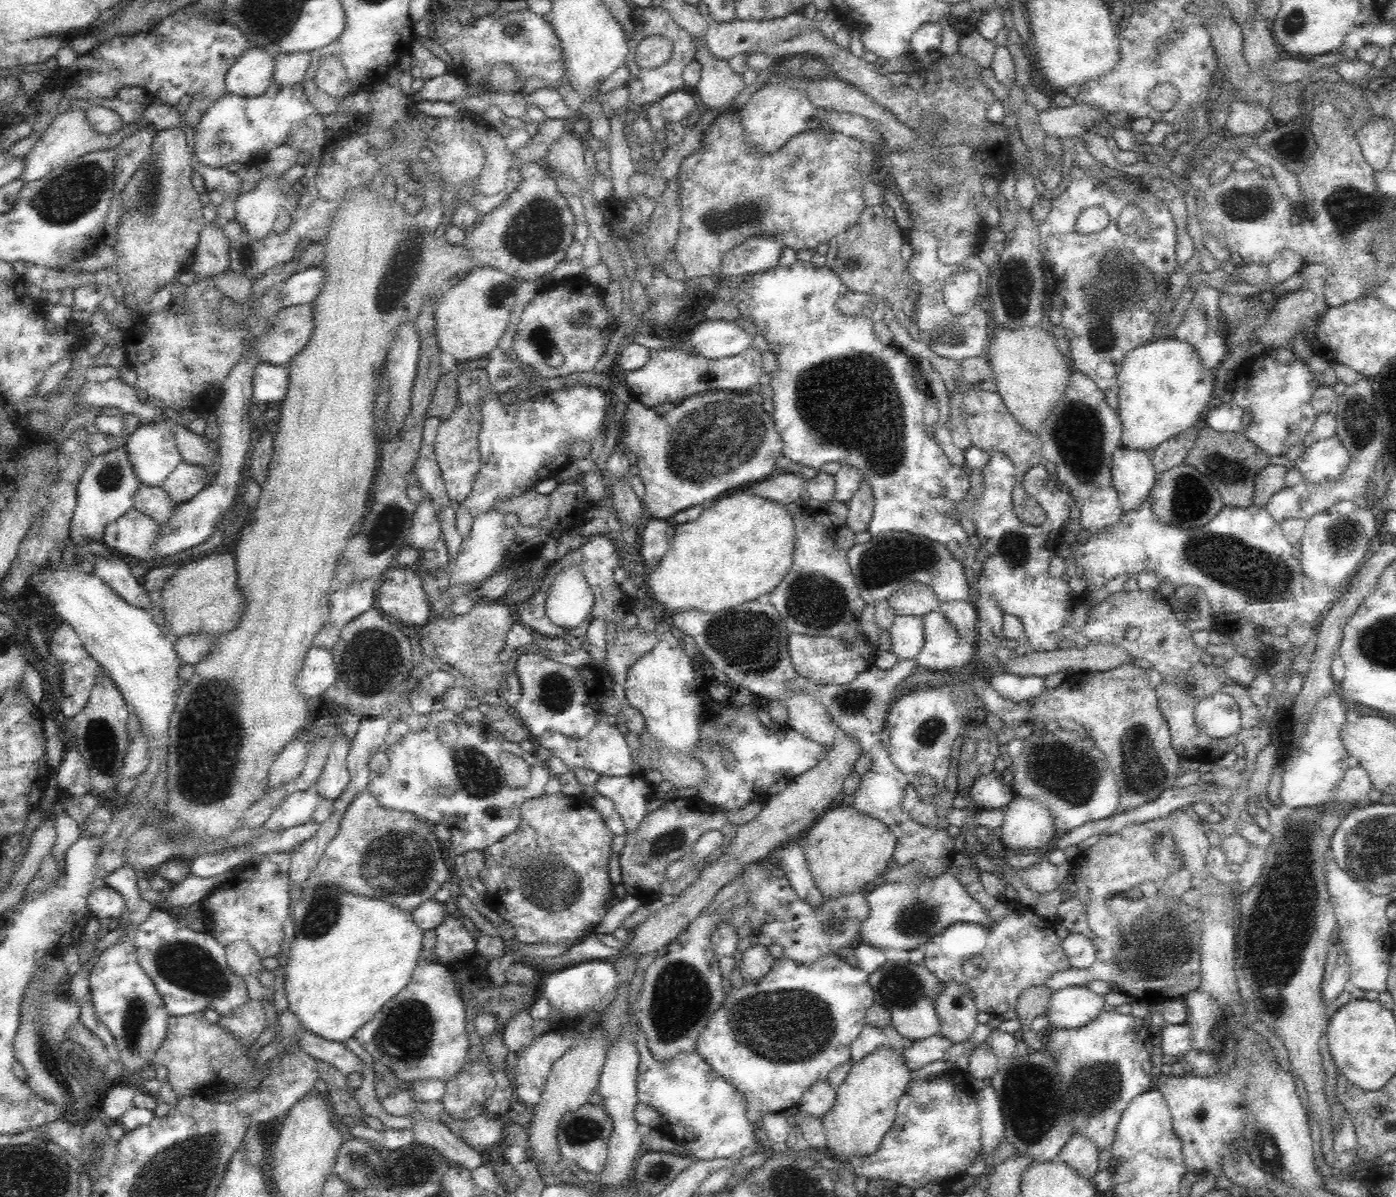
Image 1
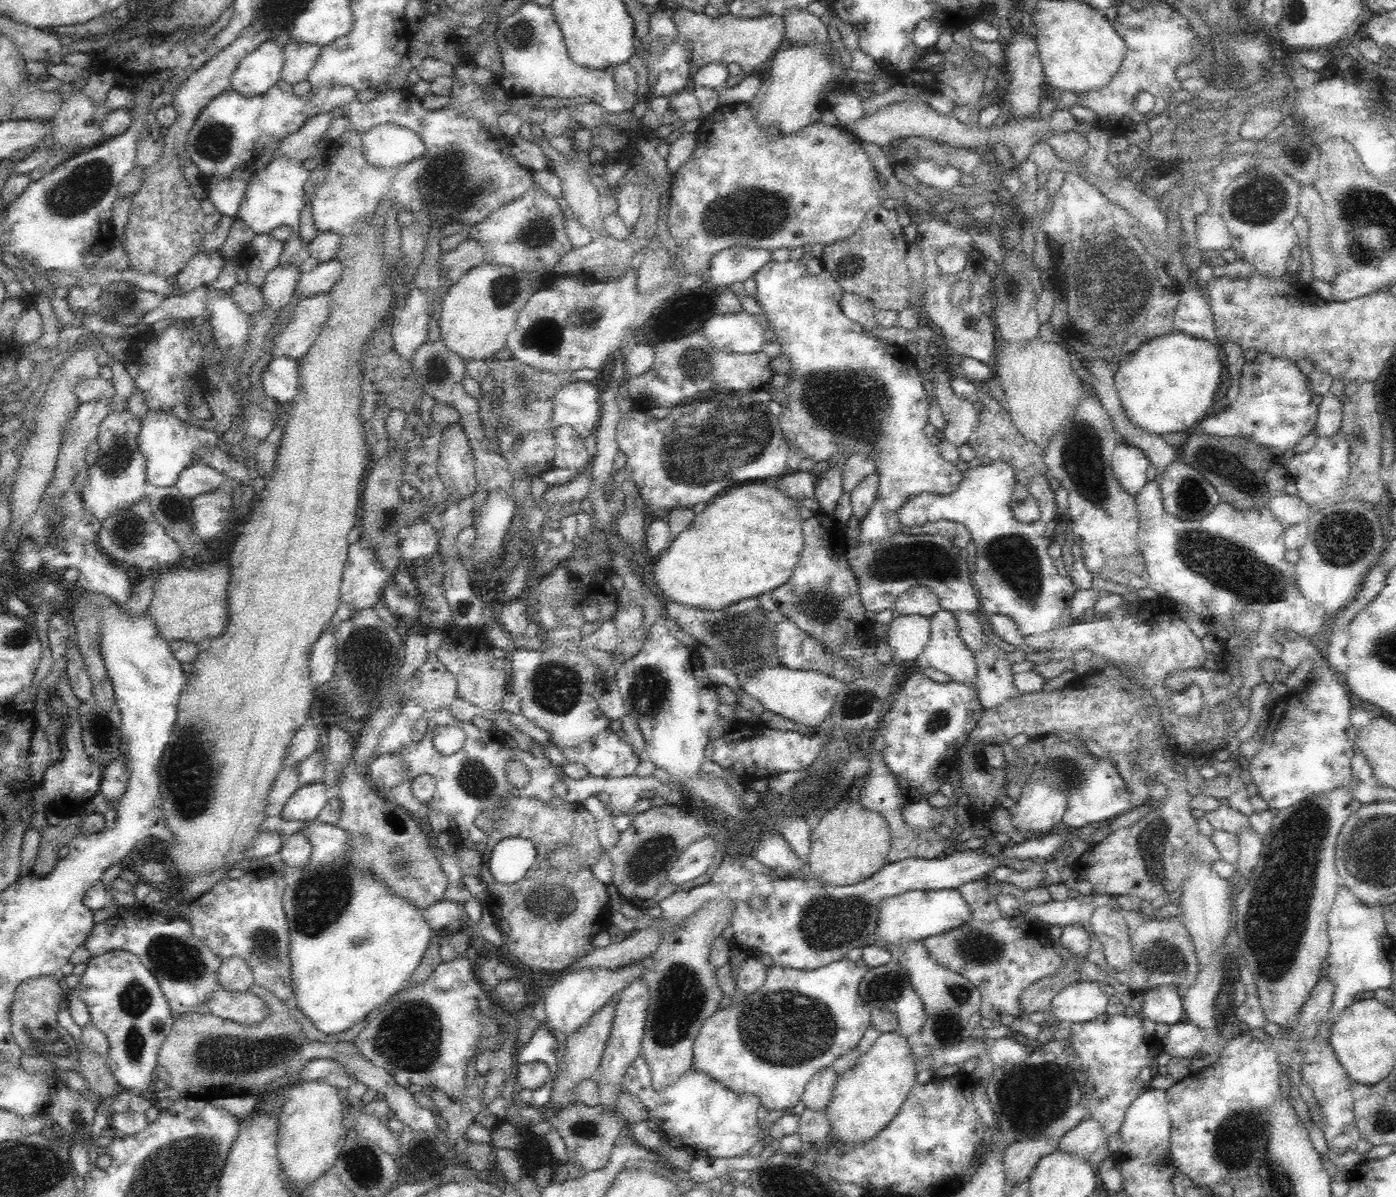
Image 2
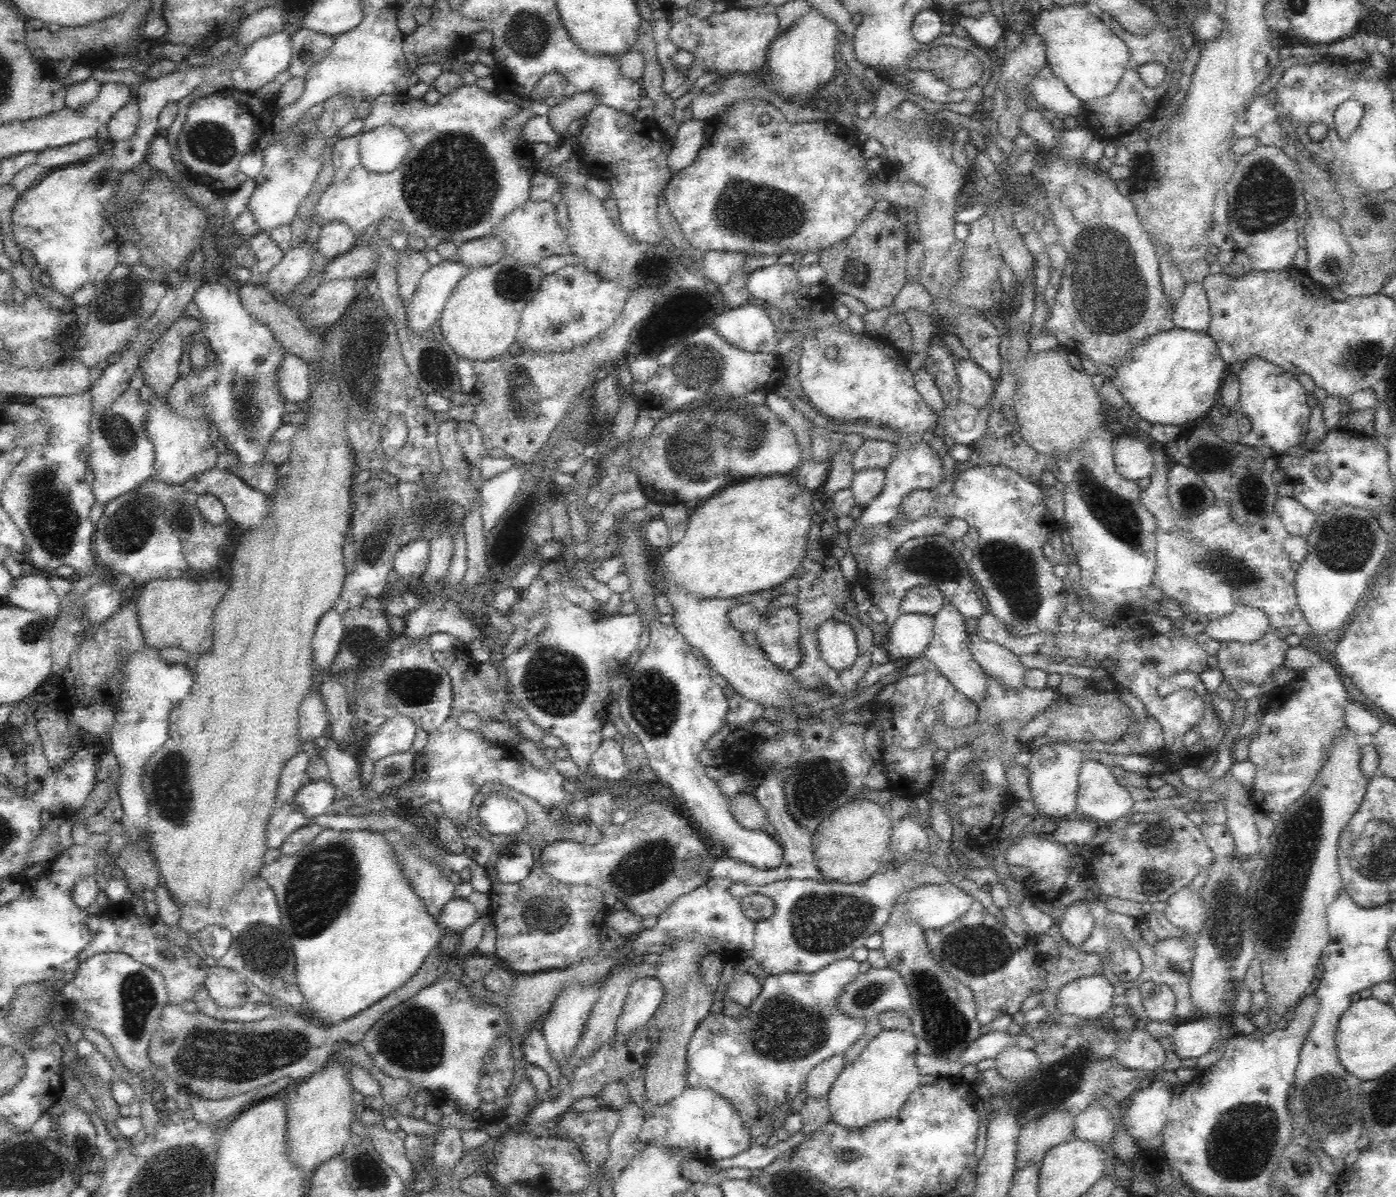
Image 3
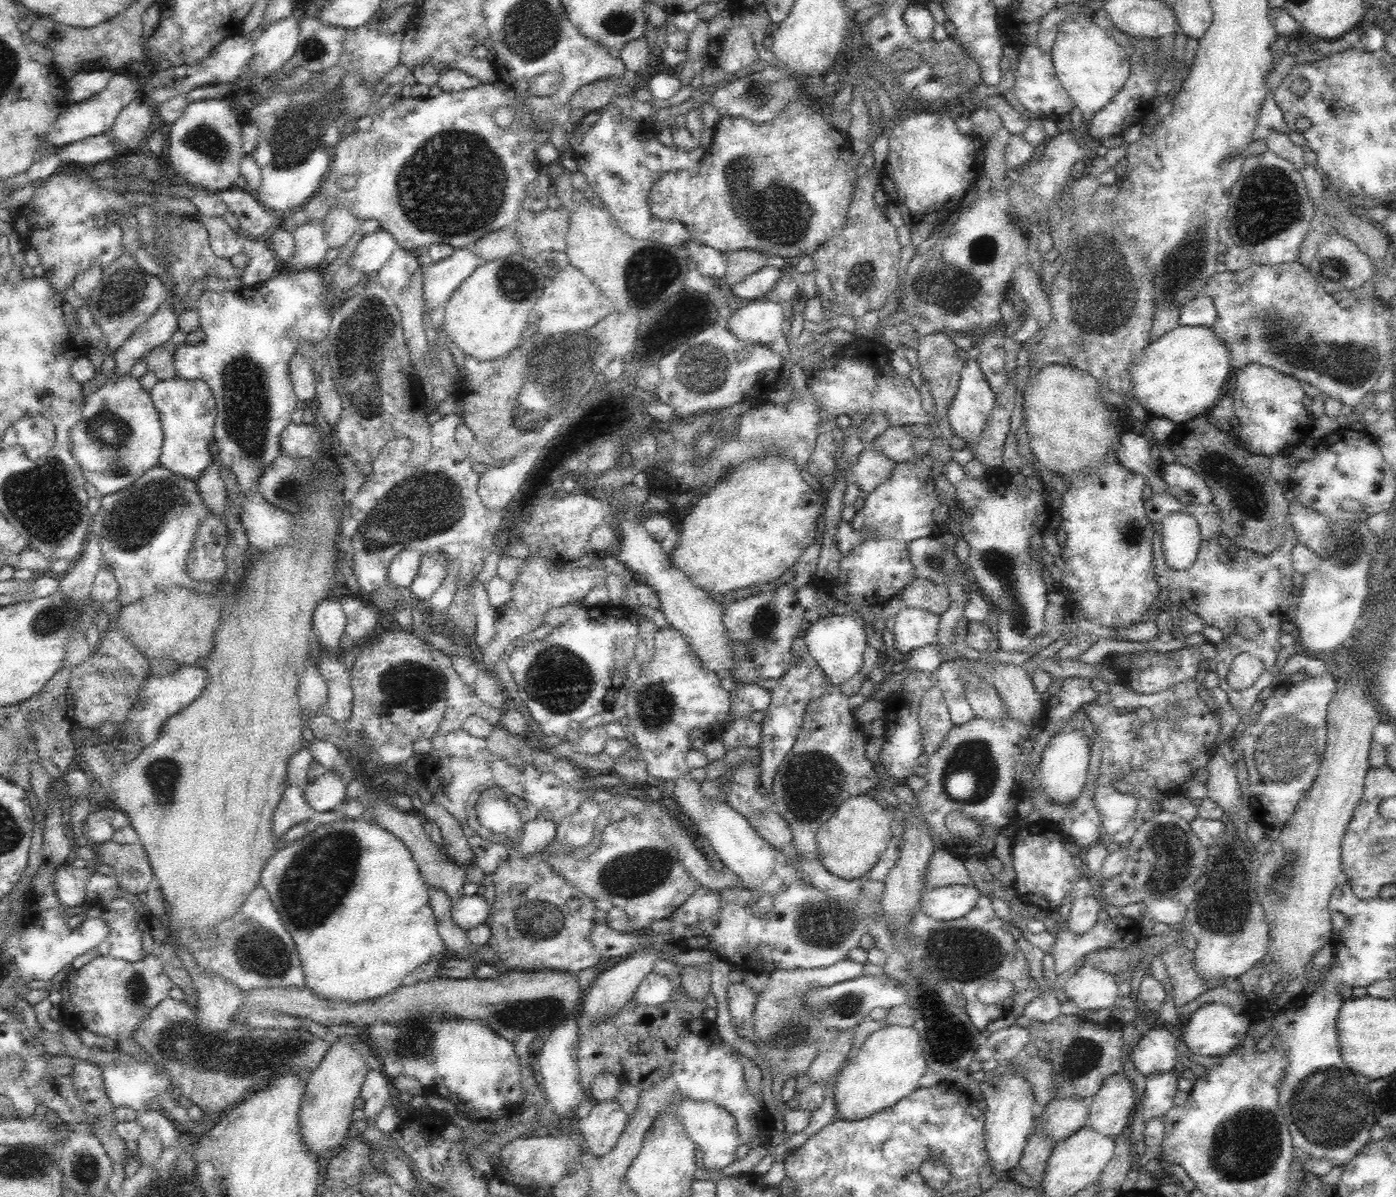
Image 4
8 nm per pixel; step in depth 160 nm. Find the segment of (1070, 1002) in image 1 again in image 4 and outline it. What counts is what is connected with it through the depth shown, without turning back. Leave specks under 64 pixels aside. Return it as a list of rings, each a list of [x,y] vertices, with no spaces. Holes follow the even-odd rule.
[[[1081,963],[1074,976],[1065,981],[1062,989],[1067,1000],[1074,1002],[1082,1014],[1088,1014],[1101,1008],[1115,1007],[1114,1000],[1121,995],[1118,987],[1112,973]]]

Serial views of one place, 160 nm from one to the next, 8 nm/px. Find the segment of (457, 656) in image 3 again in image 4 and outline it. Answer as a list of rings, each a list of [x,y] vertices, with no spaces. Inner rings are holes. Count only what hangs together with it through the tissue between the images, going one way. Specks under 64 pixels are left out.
[[[432,647],[431,653],[446,679],[447,707],[438,733],[448,734],[460,730],[464,720],[470,715],[478,715],[492,726],[497,726],[502,716],[500,709],[492,708],[478,698],[472,688],[466,685],[453,669],[450,656],[436,647]]]

